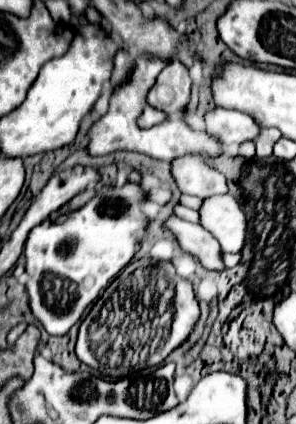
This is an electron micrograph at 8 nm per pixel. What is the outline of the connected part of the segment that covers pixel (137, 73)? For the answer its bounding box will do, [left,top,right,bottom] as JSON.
[86,54,222,162]

